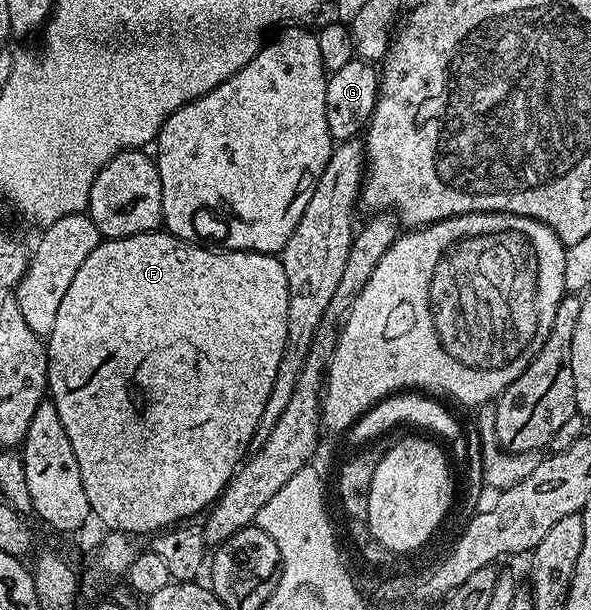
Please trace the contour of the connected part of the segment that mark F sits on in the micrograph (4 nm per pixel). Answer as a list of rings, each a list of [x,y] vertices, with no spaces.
[[[156,230],[137,234],[129,238],[117,238],[116,240],[104,239],[85,258],[81,270],[73,277],[73,282],[69,285],[69,291],[65,293],[65,299],[61,306],[57,306],[57,318],[53,325],[50,336],[46,337],[47,345],[47,387],[49,389],[49,399],[57,406],[57,415],[61,418],[61,426],[65,426],[65,434],[69,434],[69,443],[73,446],[73,454],[77,458],[77,466],[81,466],[81,482],[85,486],[85,498],[89,498],[89,506],[94,519],[100,520],[104,524],[104,529],[116,532],[136,534],[135,532],[147,532],[155,534],[160,530],[166,530],[180,522],[190,521],[200,512],[206,513],[211,505],[218,500],[219,495],[227,489],[227,484],[232,476],[239,470],[239,465],[243,463],[251,448],[251,439],[257,430],[257,422],[261,422],[261,410],[265,410],[265,402],[269,402],[269,390],[273,390],[273,378],[277,378],[277,366],[281,363],[281,354],[285,354],[285,330],[289,322],[289,282],[285,282],[285,266],[278,255],[265,252],[229,252],[226,250],[216,250],[210,246],[200,246],[185,240],[178,240],[166,230]]]

